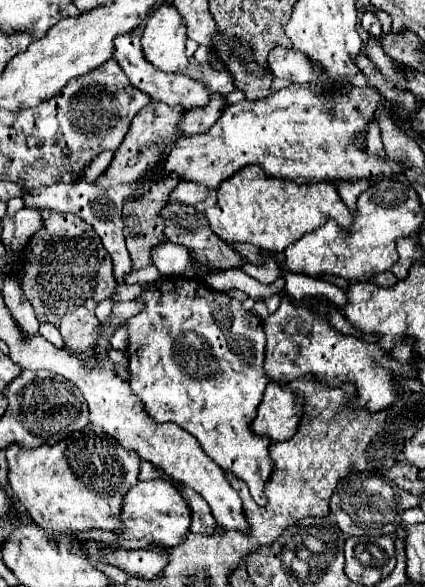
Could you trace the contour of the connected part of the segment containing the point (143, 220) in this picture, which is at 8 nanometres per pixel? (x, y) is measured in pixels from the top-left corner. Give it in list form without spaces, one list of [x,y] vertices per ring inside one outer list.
[[[154,175],[152,189],[150,189],[142,199],[138,199],[138,201],[128,201],[126,207],[124,207],[124,237],[126,237],[126,247],[128,247],[128,253],[130,253],[132,269],[134,269],[134,271],[152,265],[150,249],[164,241],[160,209],[168,203],[170,191],[176,187],[176,183],[180,183],[180,179],[178,179],[176,175],[174,175],[174,177],[160,177],[160,175]]]

